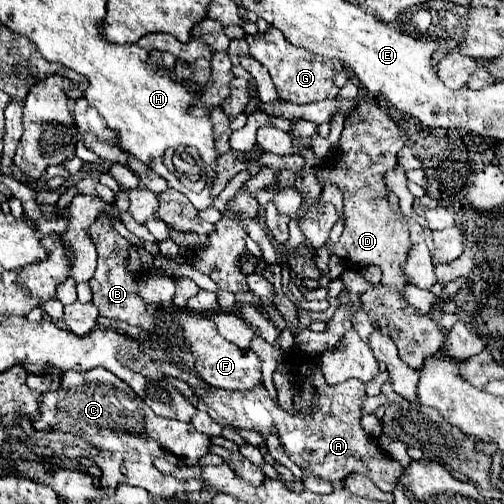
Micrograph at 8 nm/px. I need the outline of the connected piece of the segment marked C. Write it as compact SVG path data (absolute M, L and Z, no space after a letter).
M92 369L88 373L64 373L58 389L50 389L42 395L36 421L38 431L50 429L72 433L94 449L108 453L100 459L94 459L102 471L100 481L108 493L114 491L118 483L124 483L124 469L128 485L142 487L158 499L172 499L178 491L202 489L200 481L186 483L174 477L162 477L162 473L158 473L154 467L154 459L162 457L180 467L196 465L206 453L210 453L210 437L196 431L192 423L156 415L122 379L106 369Z

